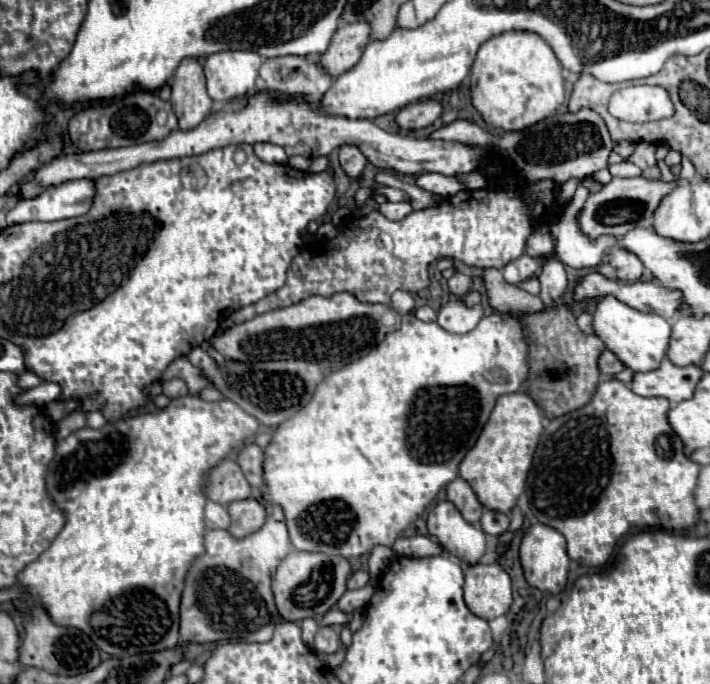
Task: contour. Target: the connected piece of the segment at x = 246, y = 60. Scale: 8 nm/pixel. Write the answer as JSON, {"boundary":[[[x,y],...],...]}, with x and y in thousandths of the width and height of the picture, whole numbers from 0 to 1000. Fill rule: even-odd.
{"boundary":[[[320,73],[289,88],[292,135],[303,149],[325,149],[359,132],[370,88],[359,76]]]}

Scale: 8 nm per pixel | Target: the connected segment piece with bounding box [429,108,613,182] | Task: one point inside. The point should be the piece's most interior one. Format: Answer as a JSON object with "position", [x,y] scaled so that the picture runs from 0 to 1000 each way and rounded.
{"position":[810,212]}

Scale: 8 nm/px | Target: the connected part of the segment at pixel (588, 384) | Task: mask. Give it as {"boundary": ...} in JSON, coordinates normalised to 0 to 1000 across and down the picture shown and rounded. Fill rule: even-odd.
{"boundary":[[[799,447],[770,450],[756,459],[739,459],[734,462],[734,468],[739,471],[748,494],[748,544],[742,558],[737,561],[737,570],[742,570],[742,576],[768,599],[768,608],[785,611],[832,588],[846,556],[841,526],[844,518],[852,512],[849,497],[841,491],[824,491]]]}

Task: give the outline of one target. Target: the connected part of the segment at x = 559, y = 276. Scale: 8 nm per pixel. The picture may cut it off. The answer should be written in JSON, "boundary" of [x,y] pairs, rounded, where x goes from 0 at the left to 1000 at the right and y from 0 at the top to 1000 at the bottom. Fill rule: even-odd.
{"boundary":[[[770,371],[770,386],[765,389],[756,406],[762,412],[762,439],[768,447],[776,447],[782,439],[787,439],[801,415],[796,389],[787,380],[782,380],[776,371]]]}

